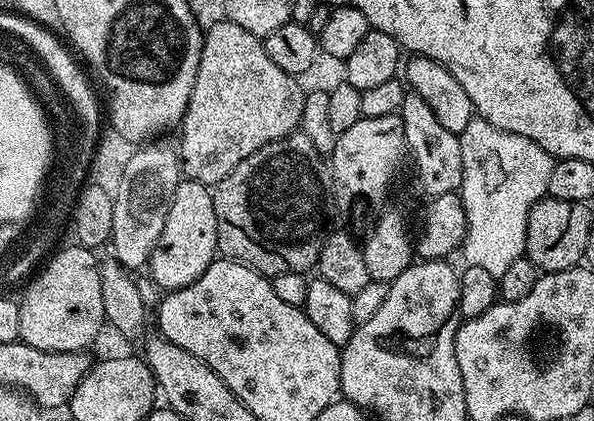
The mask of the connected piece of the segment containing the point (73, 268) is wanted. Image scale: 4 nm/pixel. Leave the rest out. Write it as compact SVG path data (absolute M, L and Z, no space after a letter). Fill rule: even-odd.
M79 243L56 251L43 262L44 270L40 269L23 286L24 297L19 298L20 340L42 351L79 353L89 348L87 345L106 325L102 305L101 262L96 261L97 254L91 248Z

